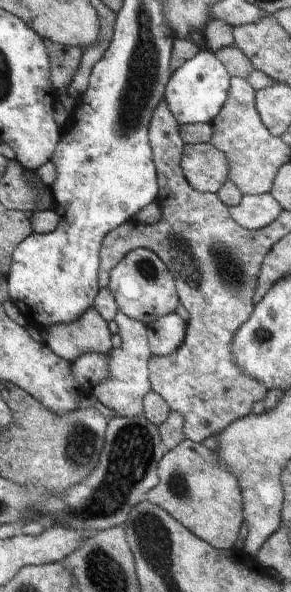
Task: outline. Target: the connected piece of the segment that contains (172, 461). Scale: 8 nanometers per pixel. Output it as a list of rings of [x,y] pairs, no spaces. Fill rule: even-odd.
[[[185,439],[166,452],[158,464],[157,476],[158,484],[146,494],[149,502],[164,508],[174,520],[213,548],[235,550],[244,521],[243,499],[234,472],[218,464],[216,452]]]

